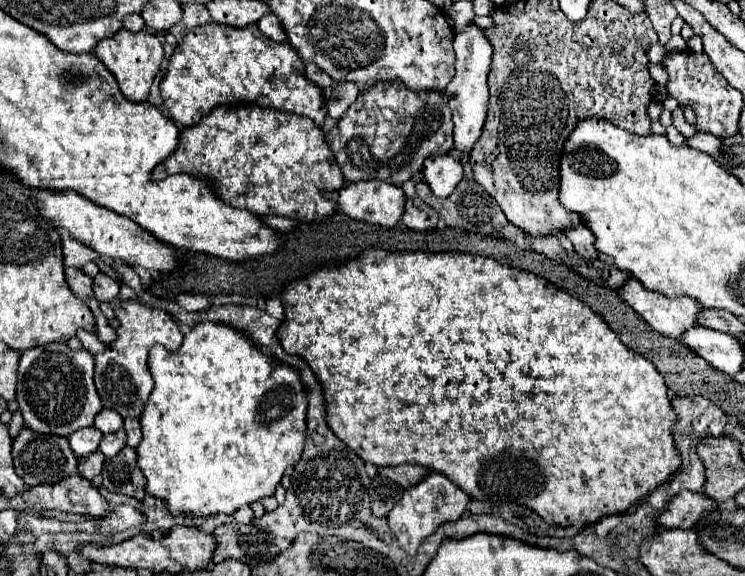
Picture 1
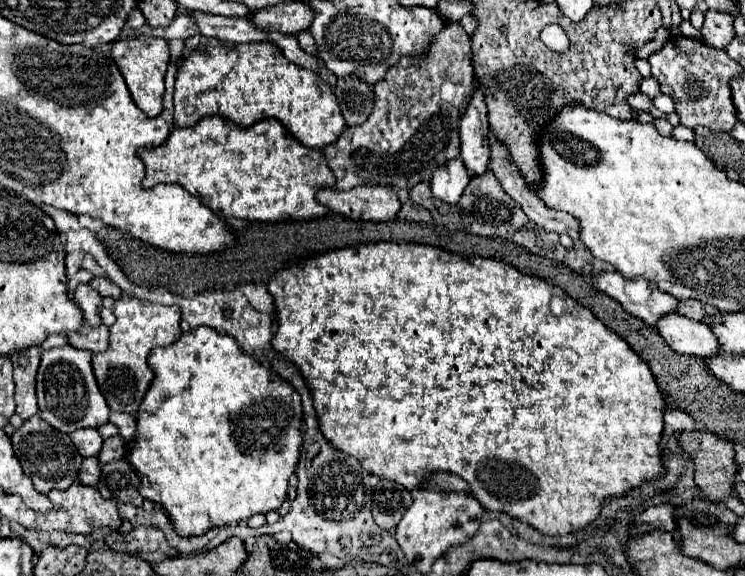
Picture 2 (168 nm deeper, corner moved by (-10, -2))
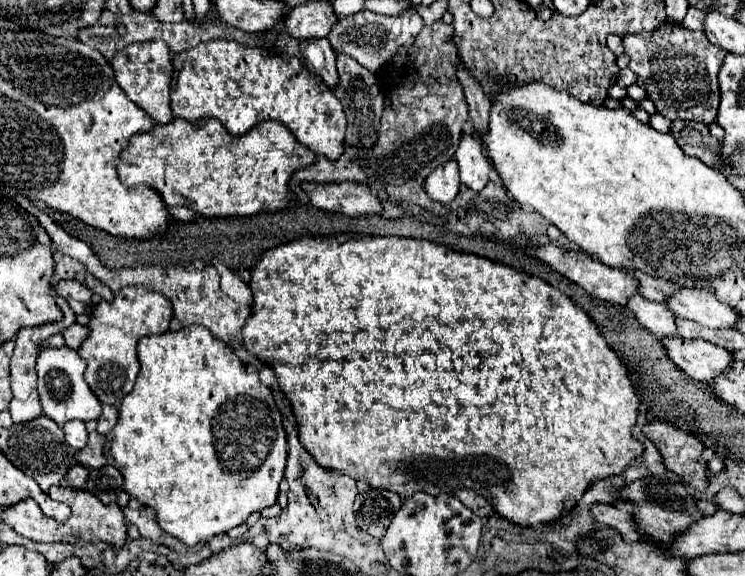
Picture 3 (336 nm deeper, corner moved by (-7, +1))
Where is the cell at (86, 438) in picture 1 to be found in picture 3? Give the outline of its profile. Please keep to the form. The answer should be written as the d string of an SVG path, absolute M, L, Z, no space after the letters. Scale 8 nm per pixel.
M71 420L63 426L63 432L65 432L65 440L75 448L83 448L87 444L87 430L85 430L85 422L81 420Z

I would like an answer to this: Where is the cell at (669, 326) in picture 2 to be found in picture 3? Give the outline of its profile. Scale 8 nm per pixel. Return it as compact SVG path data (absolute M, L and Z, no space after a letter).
M633 294L627 300L627 306L633 310L635 318L641 326L645 326L649 332L659 336L677 336L675 332L675 314L659 302L651 302L639 294Z

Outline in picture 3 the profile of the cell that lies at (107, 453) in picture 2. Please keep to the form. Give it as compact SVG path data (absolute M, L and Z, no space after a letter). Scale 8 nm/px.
M89 432L87 448L79 450L75 454L77 464L83 464L85 468L101 468L107 464L105 454L103 454L103 434L99 432Z

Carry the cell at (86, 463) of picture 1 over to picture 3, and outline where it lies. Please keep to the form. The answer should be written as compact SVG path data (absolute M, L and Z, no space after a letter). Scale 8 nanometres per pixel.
M79 464L73 466L73 468L69 468L69 472L65 474L65 480L63 480L65 486L75 488L75 490L83 488L85 482L87 482L87 470L83 466L79 466Z

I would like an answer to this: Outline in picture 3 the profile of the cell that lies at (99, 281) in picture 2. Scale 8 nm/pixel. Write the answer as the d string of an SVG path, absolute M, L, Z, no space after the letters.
M91 274L85 276L85 286L87 286L93 294L99 294L103 300L111 300L111 298L113 298L113 292L111 292L101 280L97 280L97 278L91 276Z

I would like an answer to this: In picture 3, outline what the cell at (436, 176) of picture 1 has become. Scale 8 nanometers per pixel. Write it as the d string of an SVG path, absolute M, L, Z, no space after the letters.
M455 160L445 162L441 168L435 168L425 180L425 192L431 200L439 204L449 204L459 194L459 166Z

